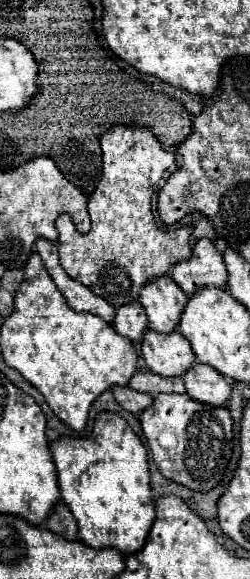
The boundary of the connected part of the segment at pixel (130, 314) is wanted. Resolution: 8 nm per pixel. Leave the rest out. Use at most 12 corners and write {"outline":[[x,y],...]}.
{"outline":[[140,303],[118,307],[112,327],[140,341],[148,327]]}

